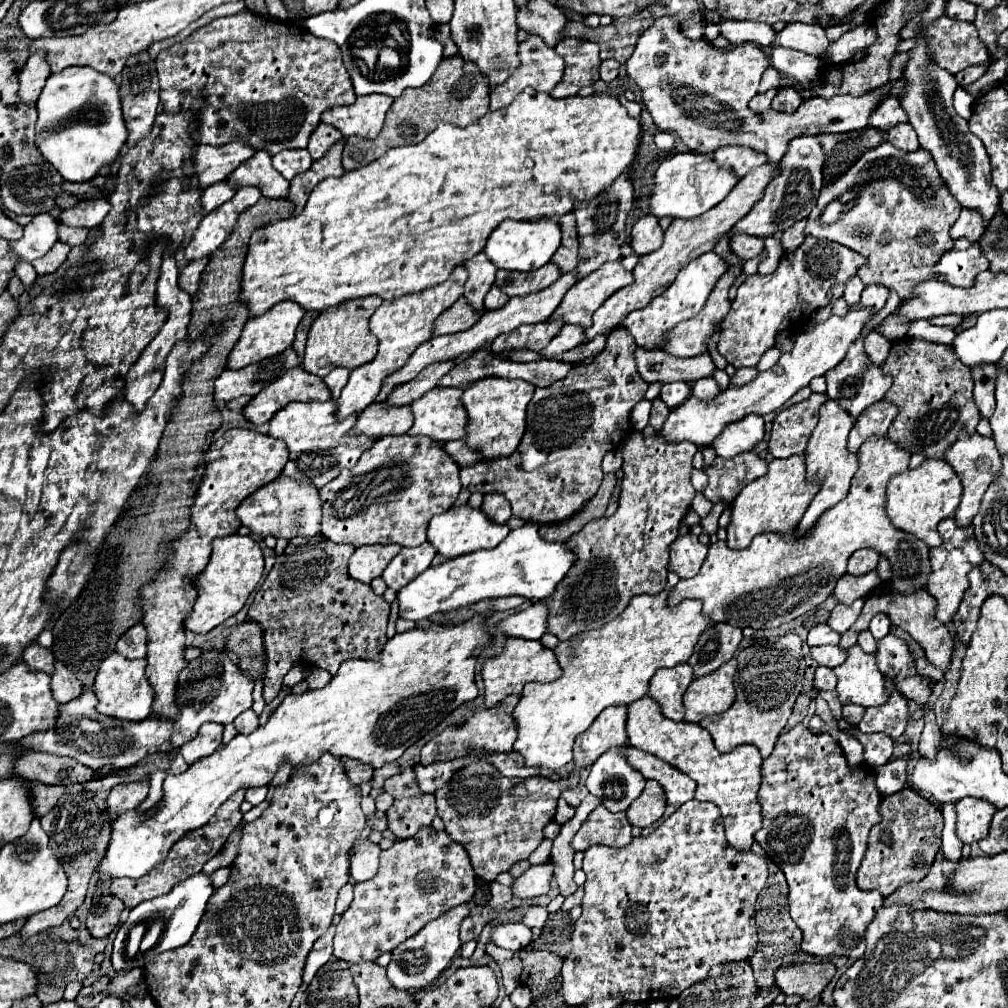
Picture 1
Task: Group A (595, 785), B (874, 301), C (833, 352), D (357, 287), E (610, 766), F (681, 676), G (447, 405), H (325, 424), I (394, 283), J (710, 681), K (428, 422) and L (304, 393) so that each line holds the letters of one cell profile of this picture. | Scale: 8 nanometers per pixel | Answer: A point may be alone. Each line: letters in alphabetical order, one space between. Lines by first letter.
A E
B
C
D I
F
G K
H
J
L

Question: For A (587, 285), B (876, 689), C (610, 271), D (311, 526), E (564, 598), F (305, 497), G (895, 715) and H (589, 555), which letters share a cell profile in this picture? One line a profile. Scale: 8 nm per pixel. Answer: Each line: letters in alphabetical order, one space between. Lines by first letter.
A C
B
D F
E H
G

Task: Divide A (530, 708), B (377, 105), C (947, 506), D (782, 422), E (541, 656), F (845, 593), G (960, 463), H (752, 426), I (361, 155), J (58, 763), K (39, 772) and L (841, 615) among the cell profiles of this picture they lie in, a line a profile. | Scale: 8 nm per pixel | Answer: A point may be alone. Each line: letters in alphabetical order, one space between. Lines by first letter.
A
B
C
D
E
F
G
H
I
J K
L

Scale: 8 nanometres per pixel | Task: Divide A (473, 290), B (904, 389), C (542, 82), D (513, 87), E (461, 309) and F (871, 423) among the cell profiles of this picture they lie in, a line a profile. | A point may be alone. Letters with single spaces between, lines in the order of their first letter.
A
B
C D
E
F

